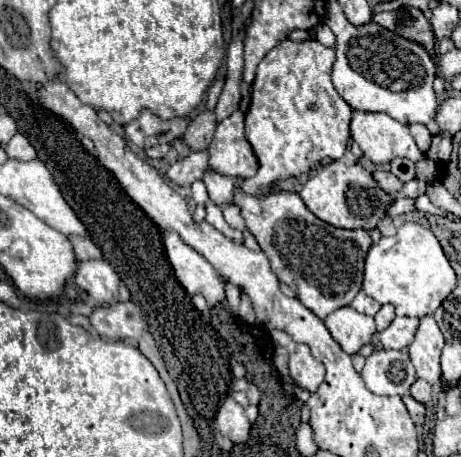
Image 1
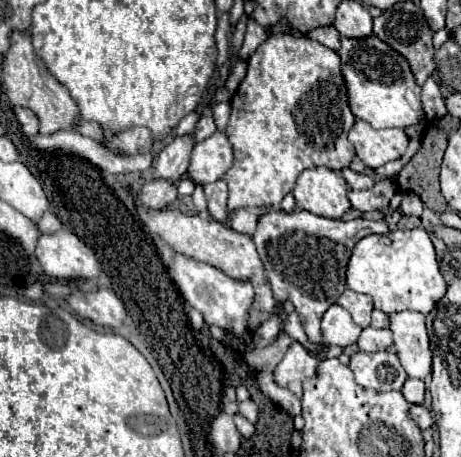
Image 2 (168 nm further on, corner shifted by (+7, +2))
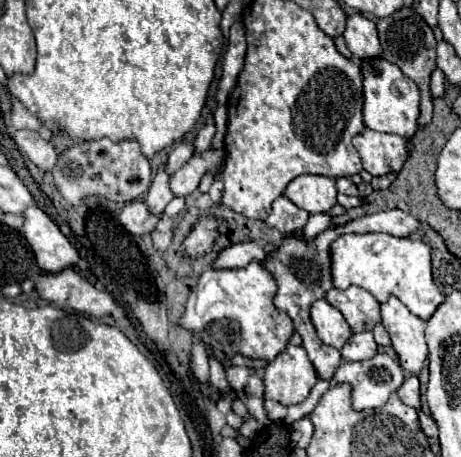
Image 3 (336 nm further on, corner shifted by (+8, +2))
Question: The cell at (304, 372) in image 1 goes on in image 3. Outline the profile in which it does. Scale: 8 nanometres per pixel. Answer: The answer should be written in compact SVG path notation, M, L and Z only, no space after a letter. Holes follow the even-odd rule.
M288 345L264 369L264 397L284 405L302 403L316 381L316 369L312 367L312 361L308 359L304 347Z

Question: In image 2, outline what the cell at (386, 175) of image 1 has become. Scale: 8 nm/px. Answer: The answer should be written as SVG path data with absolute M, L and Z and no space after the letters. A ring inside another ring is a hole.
M343 169L341 175L343 175L345 183L349 185L349 189L353 189L353 191L371 189L371 187L375 185L375 181L373 181L369 175L365 175L365 173L355 173L355 171L351 171L351 169Z

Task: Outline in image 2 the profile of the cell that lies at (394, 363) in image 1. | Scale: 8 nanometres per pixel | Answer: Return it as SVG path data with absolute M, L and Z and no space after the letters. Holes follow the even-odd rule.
M377 351L377 353L355 353L351 357L349 369L355 375L355 381L367 389L375 389L377 393L401 389L407 373L399 363L399 357L393 351Z

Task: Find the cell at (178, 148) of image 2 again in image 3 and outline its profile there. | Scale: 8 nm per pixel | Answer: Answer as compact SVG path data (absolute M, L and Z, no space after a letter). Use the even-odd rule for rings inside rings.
M162 163L158 167L158 173L156 173L154 181L152 181L152 187L150 187L148 195L146 195L146 203L148 203L152 213L162 213L164 207L172 201L174 195L170 191L168 183L170 183L170 175L166 173L166 163Z

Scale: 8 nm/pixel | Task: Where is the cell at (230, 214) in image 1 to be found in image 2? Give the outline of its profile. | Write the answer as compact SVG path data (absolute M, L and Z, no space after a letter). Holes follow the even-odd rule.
M287 23L267 27L267 39L251 55L247 75L231 97L231 117L225 131L233 147L233 165L225 173L225 183L229 185L229 209L277 209L281 199L295 187L301 171L313 167L341 171L349 167L355 157L355 147L347 139L353 125L355 115L347 101L347 87L341 73L339 55L307 35L297 37L293 27Z

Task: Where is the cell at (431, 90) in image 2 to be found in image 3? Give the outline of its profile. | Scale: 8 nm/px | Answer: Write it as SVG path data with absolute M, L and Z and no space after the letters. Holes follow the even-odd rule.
M436 69L432 73L432 83L430 83L430 91L432 91L432 97L442 97L444 95L444 73L440 69Z

